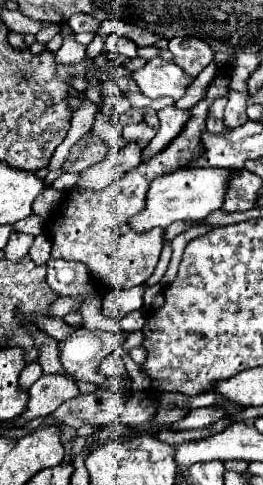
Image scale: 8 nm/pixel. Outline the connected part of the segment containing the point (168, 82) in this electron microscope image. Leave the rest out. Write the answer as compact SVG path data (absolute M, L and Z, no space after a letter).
M160 56L148 60L144 68L132 72L132 78L148 98L170 96L174 102L178 102L186 94L188 86L196 80L174 62L166 62Z

